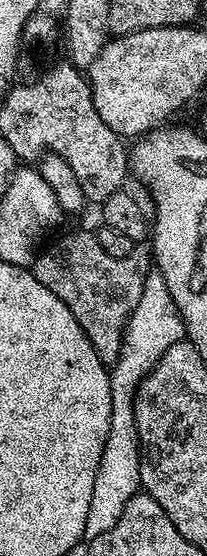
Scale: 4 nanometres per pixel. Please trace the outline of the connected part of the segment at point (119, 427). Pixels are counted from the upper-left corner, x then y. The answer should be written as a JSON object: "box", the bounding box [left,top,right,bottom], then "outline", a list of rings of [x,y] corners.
{"box":[86,267,186,538],"outline":[[[157,267],[151,268],[144,279],[144,291],[140,291],[140,303],[132,311],[126,324],[124,339],[120,347],[120,355],[110,369],[110,386],[112,387],[112,423],[108,427],[108,443],[104,443],[104,455],[100,455],[100,467],[96,471],[96,487],[92,487],[92,504],[88,507],[88,523],[86,537],[92,538],[116,527],[116,519],[120,519],[120,511],[140,492],[140,451],[138,450],[138,432],[136,431],[136,415],[134,414],[134,395],[140,383],[160,363],[160,355],[172,347],[172,343],[180,343],[186,337],[186,325],[182,321],[176,303],[172,303],[172,295],[168,291],[168,283],[164,283],[164,275]]]}

